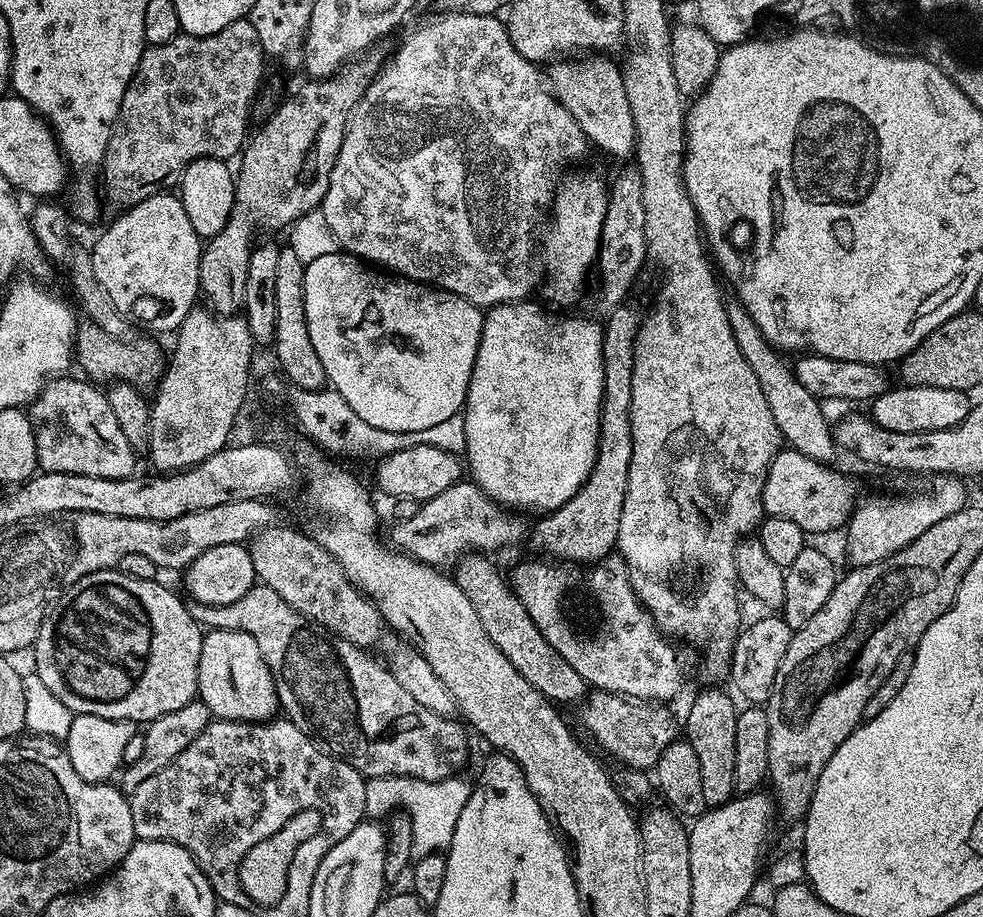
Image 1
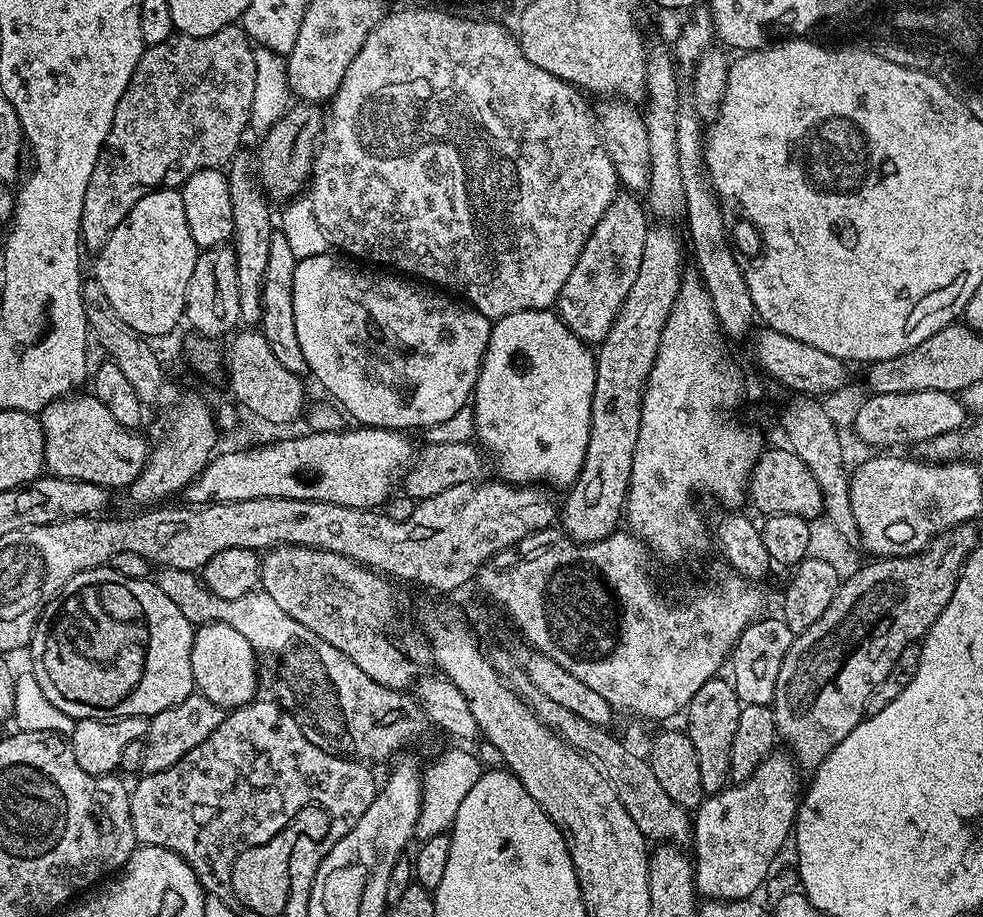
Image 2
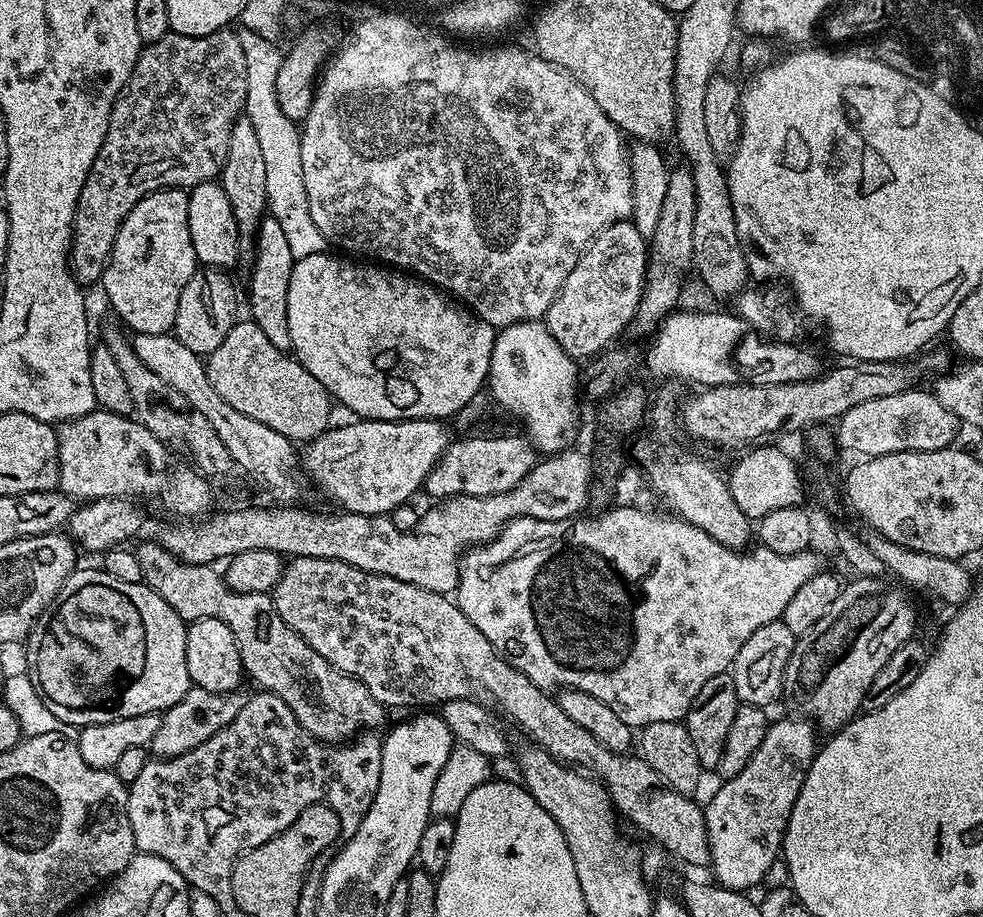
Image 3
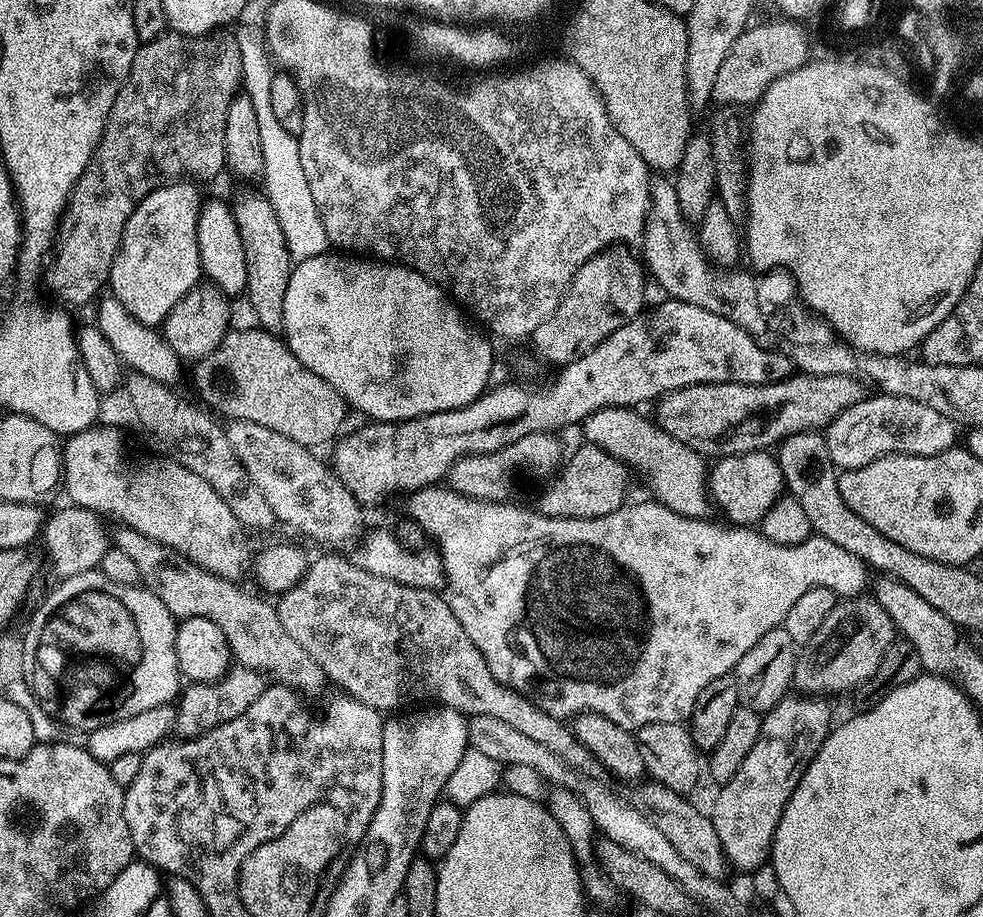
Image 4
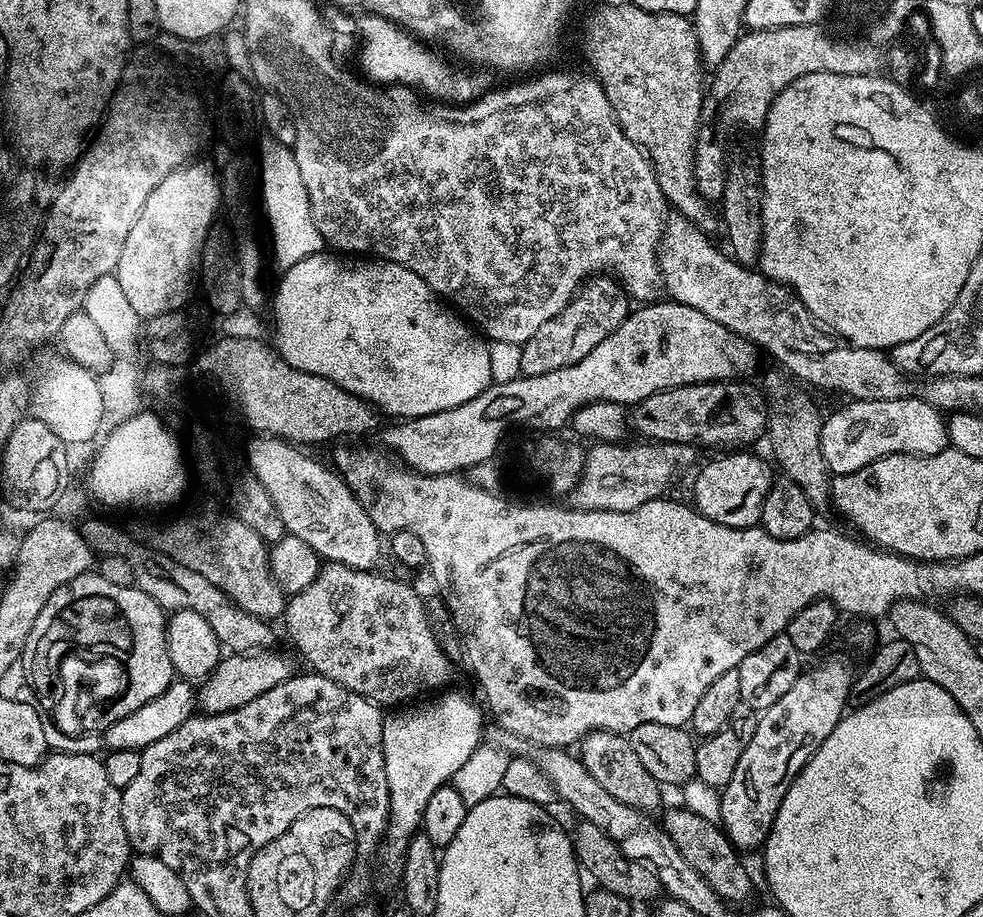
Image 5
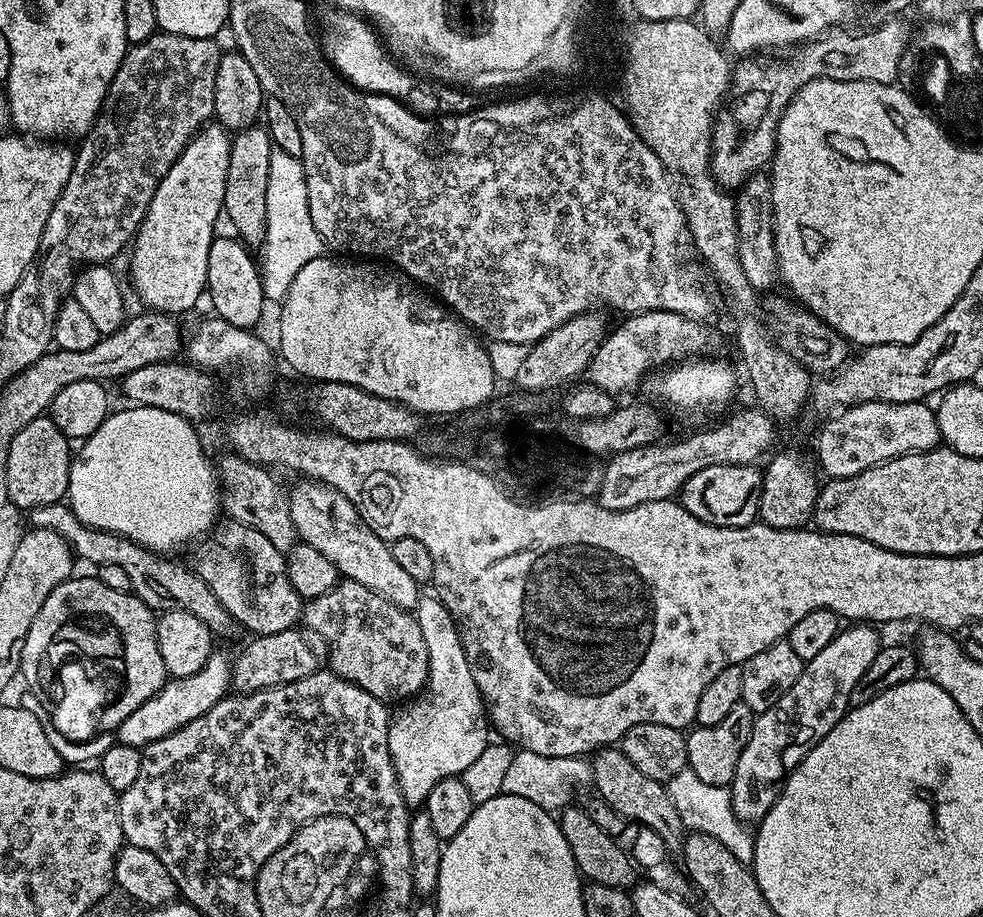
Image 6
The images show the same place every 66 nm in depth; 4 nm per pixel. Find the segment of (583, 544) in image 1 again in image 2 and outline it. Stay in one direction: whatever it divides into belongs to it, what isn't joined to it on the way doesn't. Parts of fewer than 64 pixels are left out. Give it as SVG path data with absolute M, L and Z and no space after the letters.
M649 227L646 234L646 250L642 250L642 266L638 266L638 278L634 278L634 286L630 286L630 294L626 294L626 302L622 302L618 318L614 318L614 326L610 326L610 334L606 334L604 341L595 349L596 382L592 399L590 442L586 448L586 458L580 476L575 484L567 489L568 497L565 500L563 497L562 511L558 516L563 531L578 544L593 544L604 540L621 527L628 503L634 450L638 446L638 430L642 426L644 383L647 382L654 366L666 318L670 318L672 307L678 298L680 281L684 279L684 248L686 252L685 241L680 241L680 236L674 229Z

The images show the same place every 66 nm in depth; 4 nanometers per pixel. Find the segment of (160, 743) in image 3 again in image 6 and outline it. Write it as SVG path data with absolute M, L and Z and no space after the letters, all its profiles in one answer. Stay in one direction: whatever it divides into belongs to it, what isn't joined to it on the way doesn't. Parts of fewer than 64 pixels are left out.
M296 628L282 630L278 634L257 636L249 641L244 648L244 653L238 658L235 657L232 663L231 687L237 693L247 694L263 688L298 682L302 678L314 674L321 667L321 653L319 656L315 646L311 644L313 641L303 631Z

